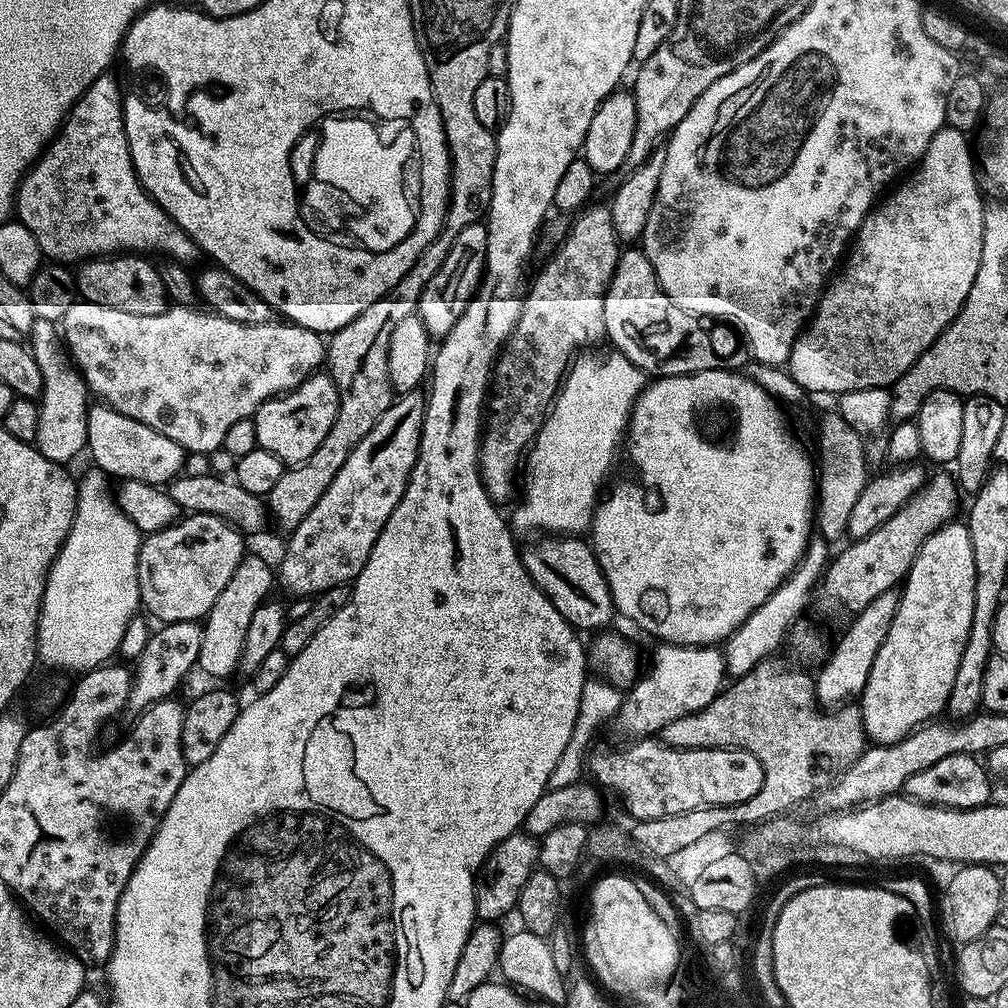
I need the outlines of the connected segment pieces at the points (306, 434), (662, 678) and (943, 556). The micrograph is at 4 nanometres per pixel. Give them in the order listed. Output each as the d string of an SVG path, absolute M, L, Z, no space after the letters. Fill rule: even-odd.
M321 370L307 376L291 392L272 397L257 410L254 417L257 445L274 454L286 466L305 464L310 454L322 446L322 438L330 434L339 405L340 395L327 371Z
M684 644L655 645L652 669L635 686L627 689L620 708L618 725L628 738L652 738L670 722L701 712L710 706L726 687L724 653L716 646ZM648 676L648 677L647 677Z
M949 522L943 528L939 528L926 542L921 546L916 560L912 563L912 569L908 571L906 579L903 581L902 589L898 596L896 613L892 619L890 630L878 650L874 660L874 666L870 670L870 678L864 687L864 693L858 698L860 713L864 716L864 735L873 745L896 744L900 740L905 740L909 734L916 731L917 728L929 723L939 712L945 711L948 695L954 686L954 674L958 674L958 662L962 658L962 650L966 646L966 638L970 634L970 622L974 614L974 590L976 589L976 567L974 566L974 546L970 542L967 523Z

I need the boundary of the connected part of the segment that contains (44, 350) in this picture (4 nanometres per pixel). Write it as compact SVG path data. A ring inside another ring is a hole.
M37 319L32 323L31 340L30 351L37 360L43 386L38 406L40 429L34 444L48 460L64 466L67 465L67 460L74 459L79 452L83 453L88 443L86 430L90 407L88 384L84 381L80 369L76 367L55 323Z

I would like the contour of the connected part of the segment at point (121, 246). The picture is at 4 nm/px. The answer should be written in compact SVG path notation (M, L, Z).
M112 74L99 76L76 101L60 131L52 137L48 147L20 181L14 212L19 223L25 224L34 234L41 253L47 259L49 256L49 261L63 262L68 266L109 254L152 254L148 252L161 252L169 261L188 266L198 256L196 243L153 202L148 191L140 185L124 129L124 96Z

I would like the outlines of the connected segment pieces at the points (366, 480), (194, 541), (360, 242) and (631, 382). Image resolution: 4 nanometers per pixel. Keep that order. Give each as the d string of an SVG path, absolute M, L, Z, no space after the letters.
M423 391L403 393L386 410L386 414L378 418L374 430L370 430L370 434L366 434L366 438L362 438L362 442L354 446L350 458L346 458L342 470L334 476L334 482L330 482L326 494L322 494L314 510L310 510L310 514L302 518L299 526L291 529L289 536L292 537L288 540L284 561L281 562L280 568L278 564L279 587L281 584L282 587L289 588L296 596L315 598L321 592L348 586L355 581L362 566L366 566L370 558L370 550L374 542L378 542L378 534L382 534L382 526L386 526L390 514L394 514L394 506L398 506L416 465L425 403L426 396Z
M201 512L185 515L171 527L145 535L137 556L137 582L143 611L157 616L164 624L203 621L244 560L243 539L245 537L227 520Z
M340 118L336 128L344 132L344 148L340 144L324 144L316 152L316 176L322 183L332 183L336 188L348 187L359 189L360 178L354 178L352 172L356 168L362 168L368 172L362 178L362 186L376 186L377 184L388 184L392 192L384 196L384 204L363 204L362 202L352 202L354 210L354 220L336 220L336 214L318 214L318 224L325 228L327 239L337 243L347 245L352 250L363 250L366 252L386 252L401 244L401 242L412 232L414 223L414 208L407 204L408 196L404 192L396 193L400 184L396 181L398 166L386 158L392 158L392 150L380 140L372 140L372 126L366 120L346 120L350 118Z
M612 350L609 353L609 356L580 354L573 359L560 391L556 393L555 401L526 456L526 467L522 472L524 493L520 496L520 505L510 515L511 527L517 533L540 532L536 534L559 534L564 538L572 538L591 529L592 517L596 514L602 496L600 487L616 460L616 451L619 448L621 451L625 443L628 422L632 418L636 400L646 387L646 373L641 368L631 364L621 352Z

